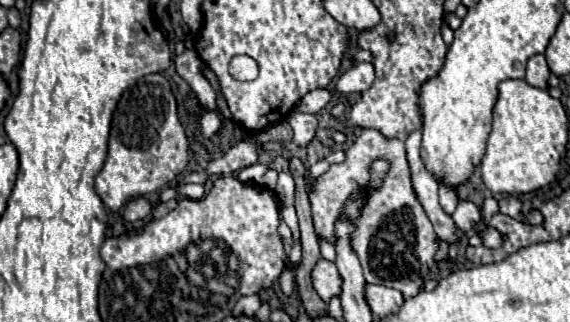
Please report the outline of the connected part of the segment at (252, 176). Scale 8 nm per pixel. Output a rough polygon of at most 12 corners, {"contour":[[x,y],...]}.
{"contour":[[246,167],[238,173],[242,183],[258,183],[268,171],[262,167]]}

